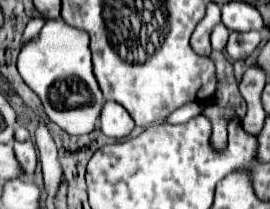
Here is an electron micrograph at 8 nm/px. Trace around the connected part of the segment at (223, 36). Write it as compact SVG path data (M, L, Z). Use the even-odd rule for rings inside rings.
M218 23L216 29L212 31L212 49L214 49L214 51L224 51L224 49L226 49L228 35L230 35L230 31L228 31L222 23Z

